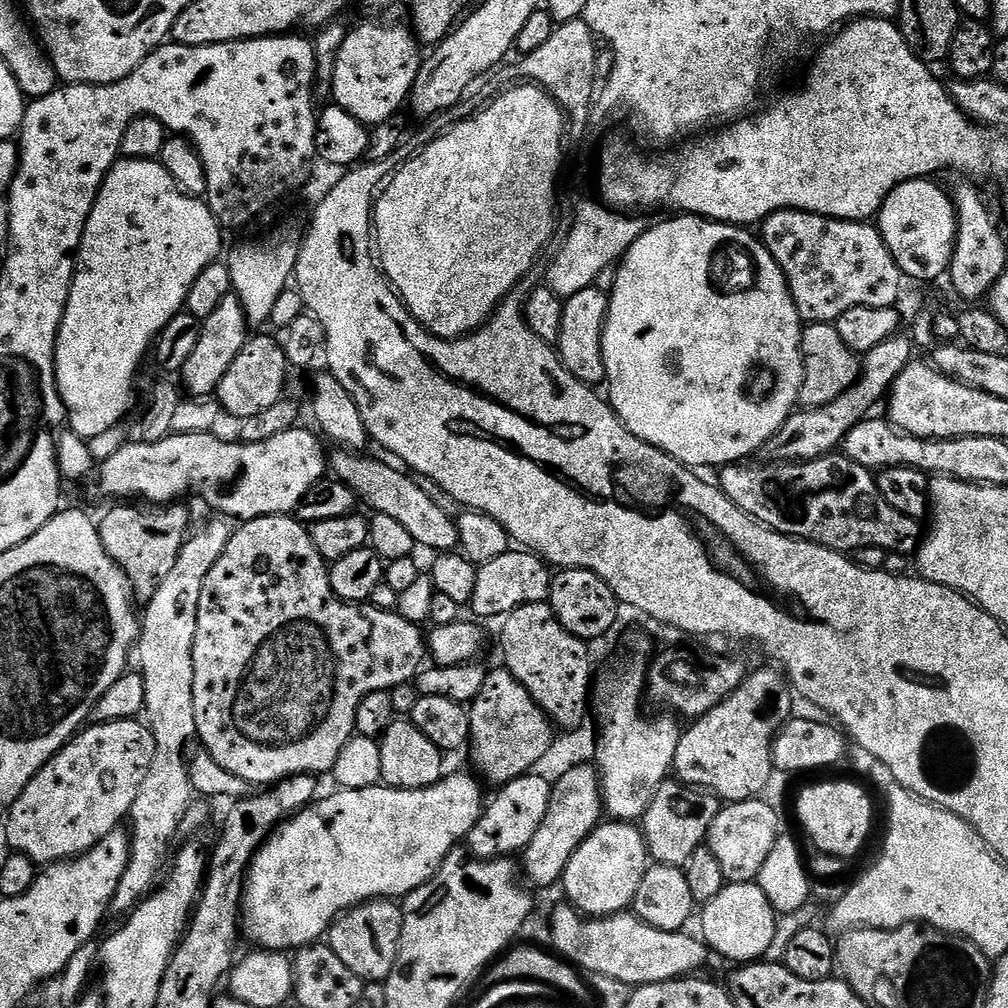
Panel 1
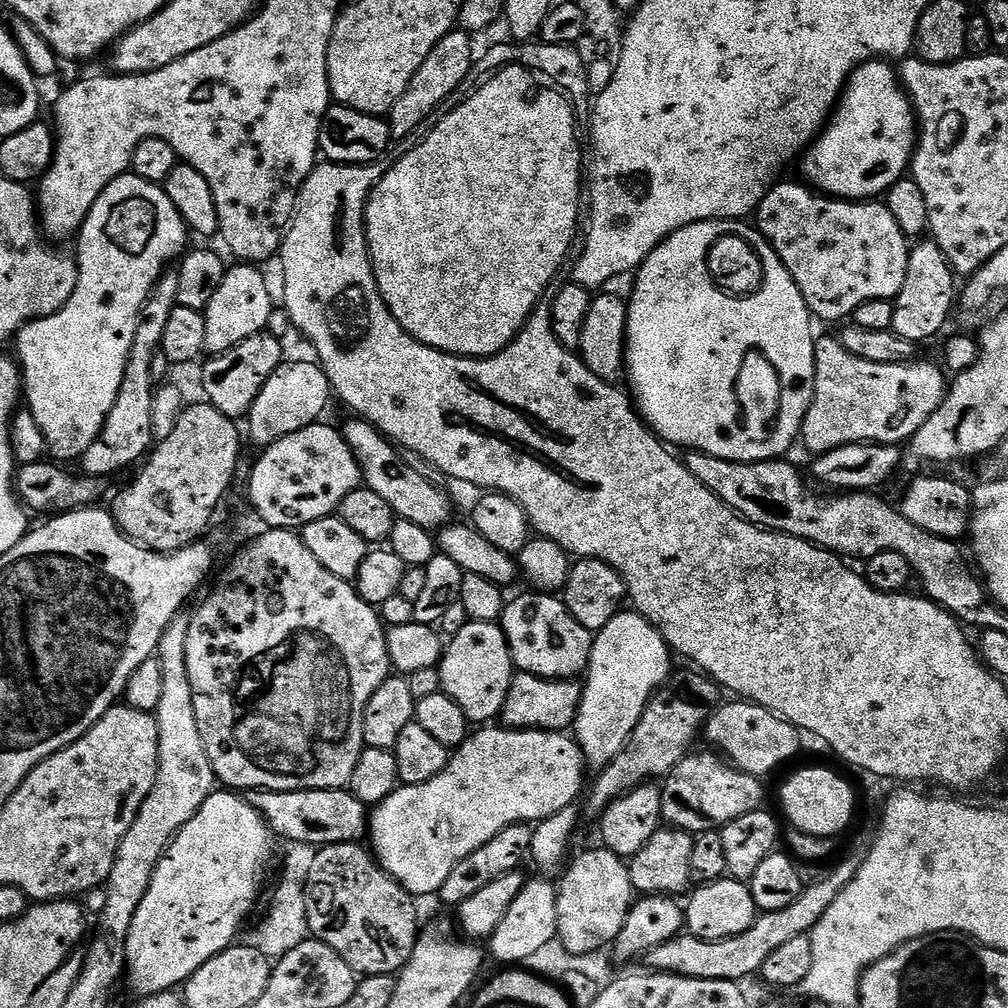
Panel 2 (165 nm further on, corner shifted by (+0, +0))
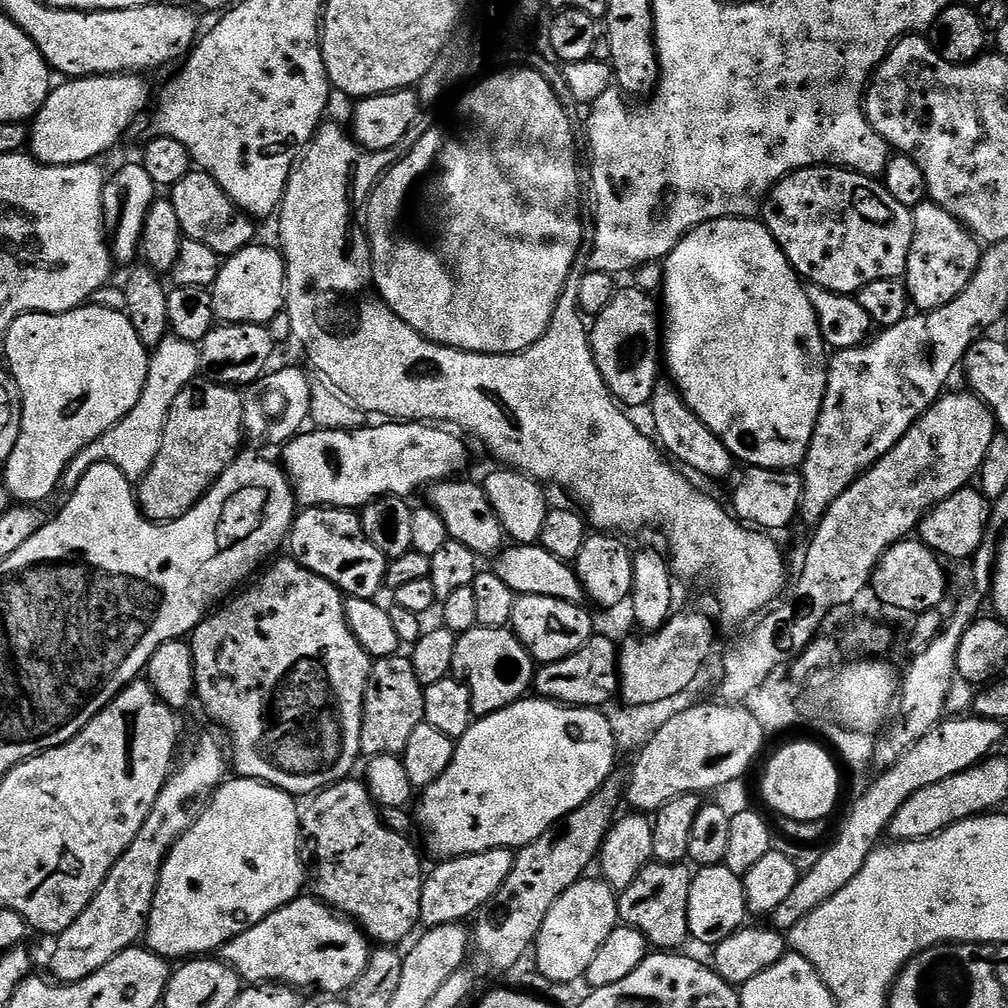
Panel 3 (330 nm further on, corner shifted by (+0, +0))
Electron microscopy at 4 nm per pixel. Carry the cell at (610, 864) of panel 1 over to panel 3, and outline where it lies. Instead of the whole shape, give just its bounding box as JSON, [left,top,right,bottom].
[536,878,620,985]

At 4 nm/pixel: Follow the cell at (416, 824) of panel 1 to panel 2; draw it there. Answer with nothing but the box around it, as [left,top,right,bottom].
[370,726,586,897]

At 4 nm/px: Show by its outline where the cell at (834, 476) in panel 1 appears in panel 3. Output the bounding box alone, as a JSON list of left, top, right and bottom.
[651,383,734,480]

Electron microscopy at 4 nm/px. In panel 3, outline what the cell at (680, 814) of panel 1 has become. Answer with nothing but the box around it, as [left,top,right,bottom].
[619,864,694,950]

